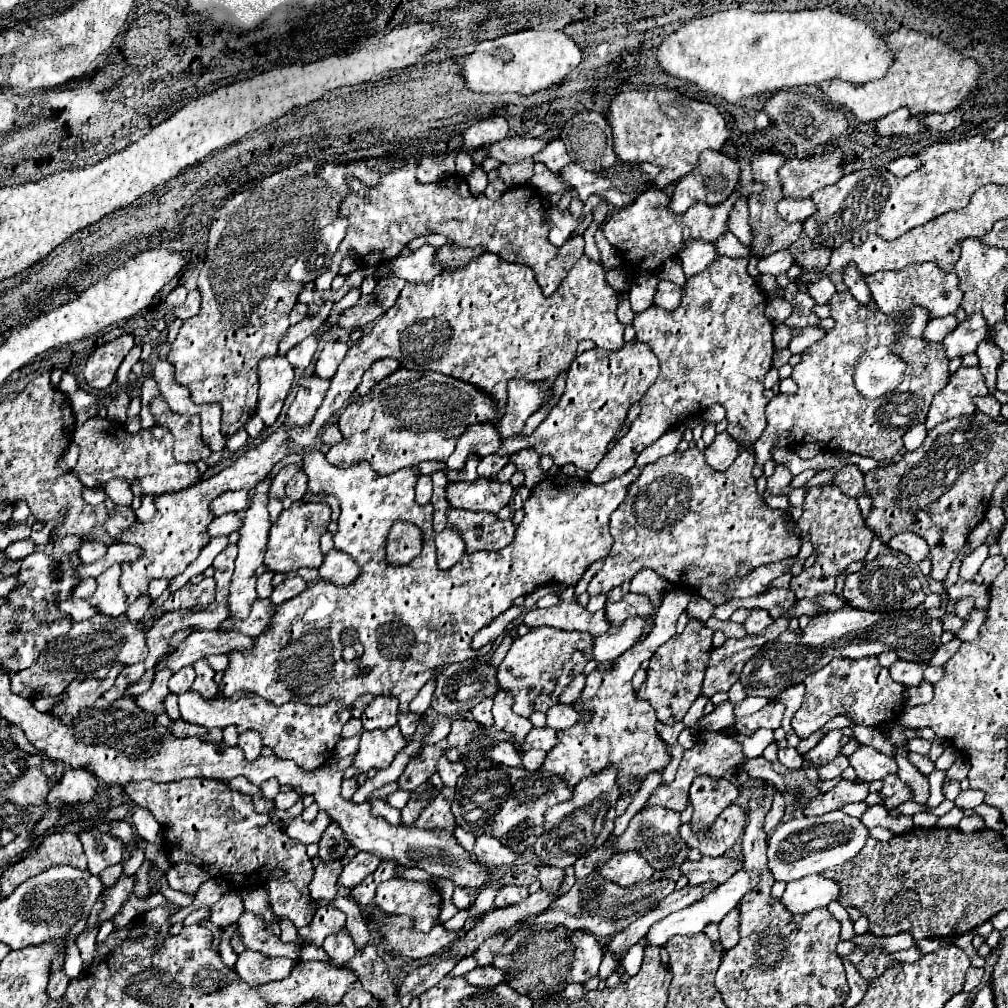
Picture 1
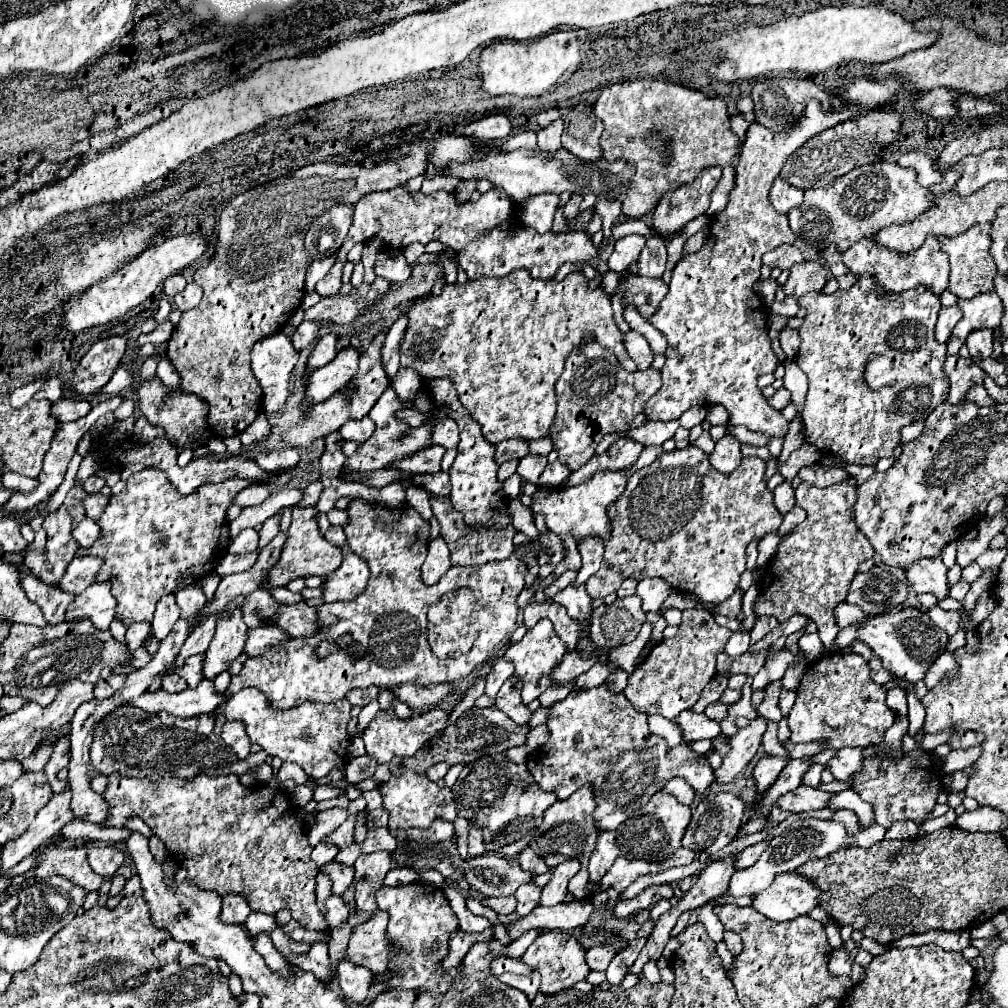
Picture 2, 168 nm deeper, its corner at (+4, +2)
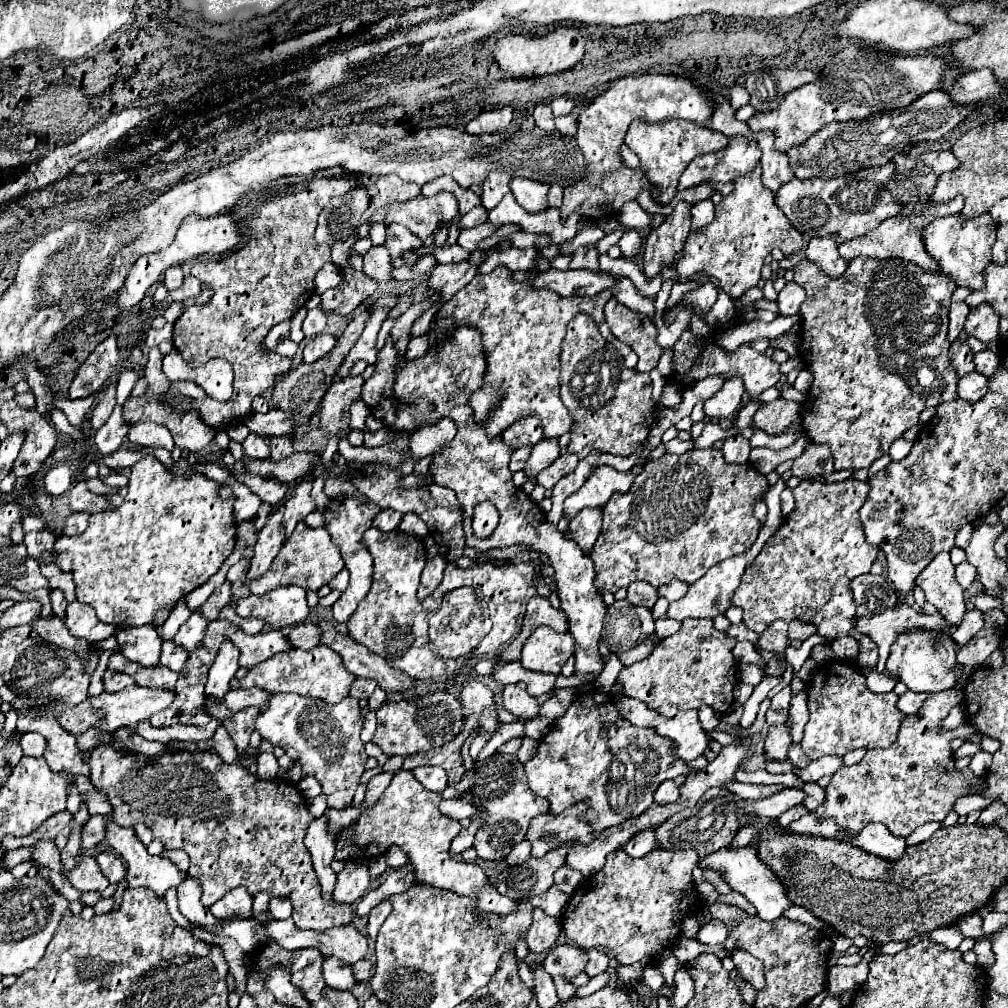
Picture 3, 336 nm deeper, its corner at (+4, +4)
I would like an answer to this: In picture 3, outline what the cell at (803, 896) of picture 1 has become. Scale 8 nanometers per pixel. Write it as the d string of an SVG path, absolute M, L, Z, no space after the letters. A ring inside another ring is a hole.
M755 846L737 848L737 850L727 850L727 848L717 850L701 860L701 868L713 868L717 874L721 874L721 878L735 892L743 894L757 908L757 914L761 920L771 922L771 920L779 918L791 906L791 900L787 898L787 888L783 886L783 882L779 882L775 872L765 862L759 860Z

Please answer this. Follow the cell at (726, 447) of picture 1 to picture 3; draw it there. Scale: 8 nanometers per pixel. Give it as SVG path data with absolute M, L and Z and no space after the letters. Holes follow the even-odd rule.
M735 434L735 436L729 436L727 440L723 440L723 458L725 462L731 462L731 464L743 464L749 460L749 440L745 440L741 434Z

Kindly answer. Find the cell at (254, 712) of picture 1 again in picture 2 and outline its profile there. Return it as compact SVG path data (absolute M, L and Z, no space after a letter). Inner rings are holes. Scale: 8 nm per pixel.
M243 688L227 704L219 706L217 712L225 714L227 720L243 720L251 742L259 744L269 756L297 762L309 776L327 776L331 770L345 768L349 762L347 722L351 720L351 704L345 698L331 704L307 700L289 710L277 710L257 688Z

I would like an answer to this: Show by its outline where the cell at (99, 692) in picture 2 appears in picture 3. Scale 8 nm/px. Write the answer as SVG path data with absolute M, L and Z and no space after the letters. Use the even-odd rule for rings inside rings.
M105 670L105 674L103 674L103 688L107 692L117 692L117 690L123 690L131 684L135 684L133 676L119 674L119 672L113 672L113 670Z

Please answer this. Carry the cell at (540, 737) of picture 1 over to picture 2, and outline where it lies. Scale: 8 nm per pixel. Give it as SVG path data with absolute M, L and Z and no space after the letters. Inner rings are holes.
M473 706L473 708L465 710L445 732L435 736L435 740L431 740L431 744L427 744L427 748L421 748L415 756L391 760L391 774L401 774L403 770L423 774L431 764L447 762L449 766L453 766L459 762L473 762L485 754L499 754L499 752L505 752L507 748L525 744L527 732L529 732L529 726L515 724L513 720L509 720L507 714L503 714L495 706L491 706L491 708Z

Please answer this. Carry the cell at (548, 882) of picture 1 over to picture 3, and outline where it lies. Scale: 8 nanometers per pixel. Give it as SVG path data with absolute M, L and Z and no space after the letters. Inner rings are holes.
M521 842L511 850L511 854L505 858L505 862L507 864L523 864L529 858L531 858L531 842Z

